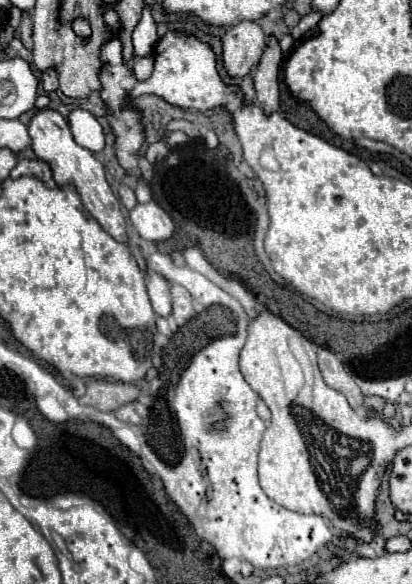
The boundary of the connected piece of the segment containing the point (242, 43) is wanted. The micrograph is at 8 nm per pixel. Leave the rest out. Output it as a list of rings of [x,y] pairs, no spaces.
[[[242,21],[222,37],[224,65],[232,77],[244,77],[260,61],[266,35],[256,21]]]

